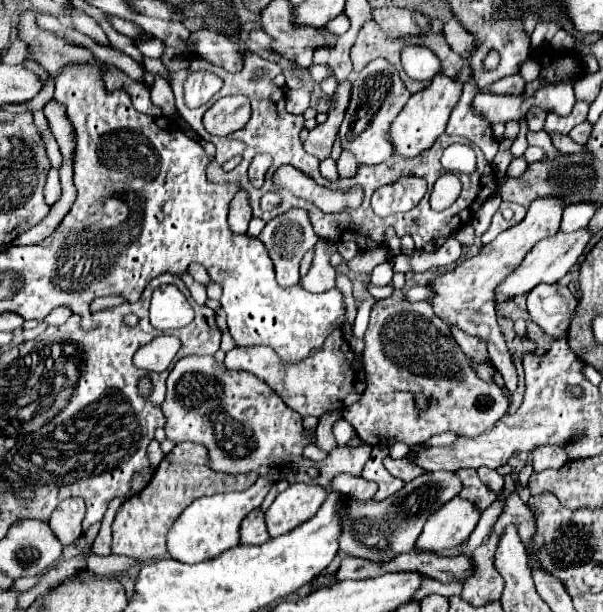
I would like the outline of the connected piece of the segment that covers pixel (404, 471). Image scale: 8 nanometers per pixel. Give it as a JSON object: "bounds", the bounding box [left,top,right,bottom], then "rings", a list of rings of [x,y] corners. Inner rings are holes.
{"bounds":[385,444,427,482],"rings":[[[415,444],[415,446],[411,448],[411,452],[409,452],[405,458],[401,458],[401,460],[385,458],[385,468],[387,468],[393,476],[401,478],[403,482],[411,482],[415,476],[419,476],[419,474],[423,472],[423,468],[419,468],[419,466],[415,464],[415,456],[417,456],[421,450],[427,450],[427,446],[425,446],[425,444]]]}

